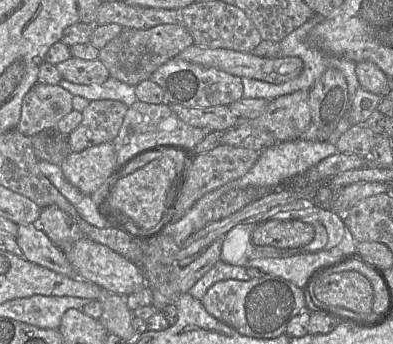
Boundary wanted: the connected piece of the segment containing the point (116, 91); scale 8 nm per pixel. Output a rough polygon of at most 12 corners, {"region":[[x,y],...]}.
{"region":[[111,76],[102,84],[58,84],[89,101],[137,101],[135,86]]}

